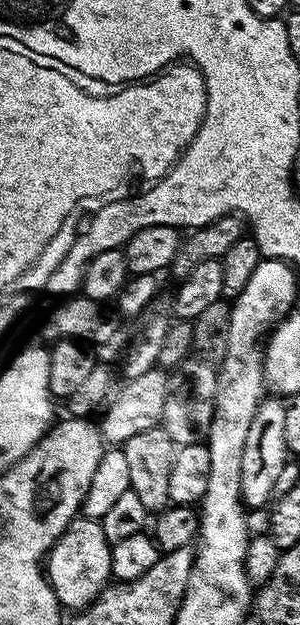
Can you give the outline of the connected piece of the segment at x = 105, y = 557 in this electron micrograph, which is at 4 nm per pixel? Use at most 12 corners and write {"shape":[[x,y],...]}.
{"shape":[[76,517],[48,553],[60,608],[90,605],[111,579],[102,522]]}

